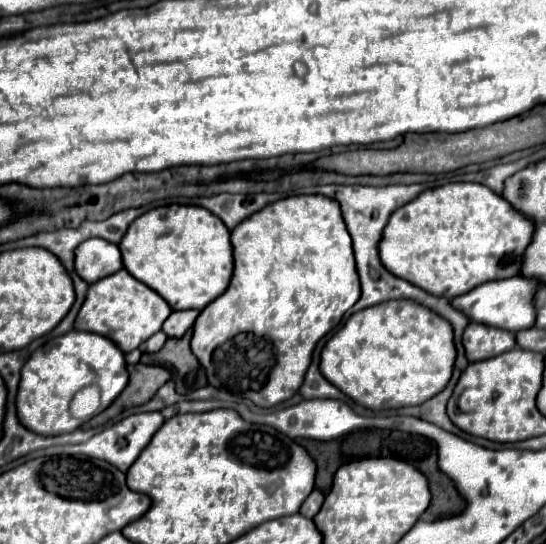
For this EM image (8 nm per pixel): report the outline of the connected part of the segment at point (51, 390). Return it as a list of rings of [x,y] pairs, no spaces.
[[[71,330],[51,338],[25,362],[17,392],[19,422],[43,436],[71,432],[103,412],[123,392],[128,381],[125,354],[109,338]]]

